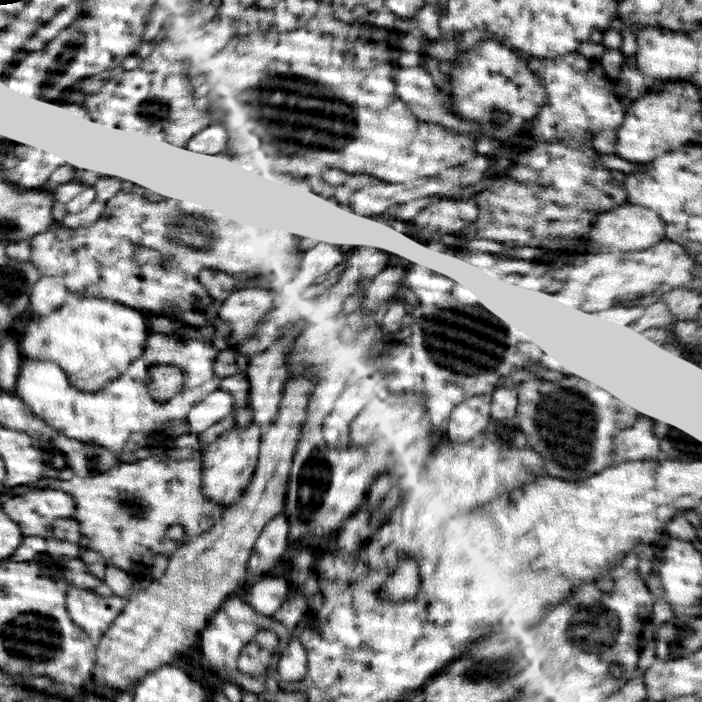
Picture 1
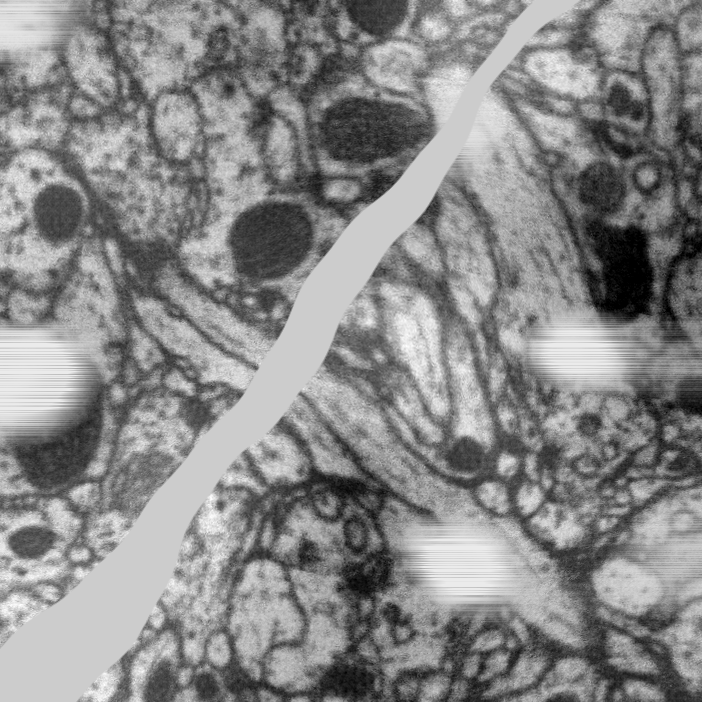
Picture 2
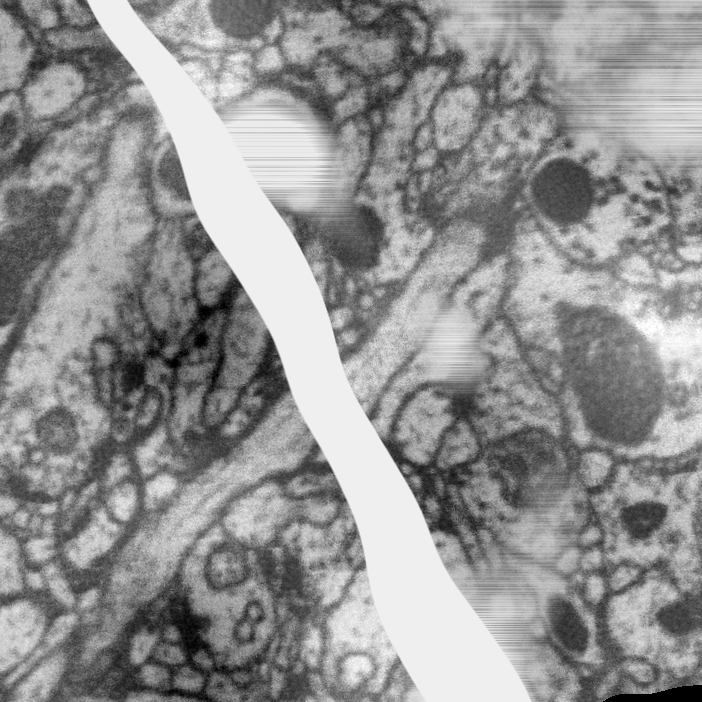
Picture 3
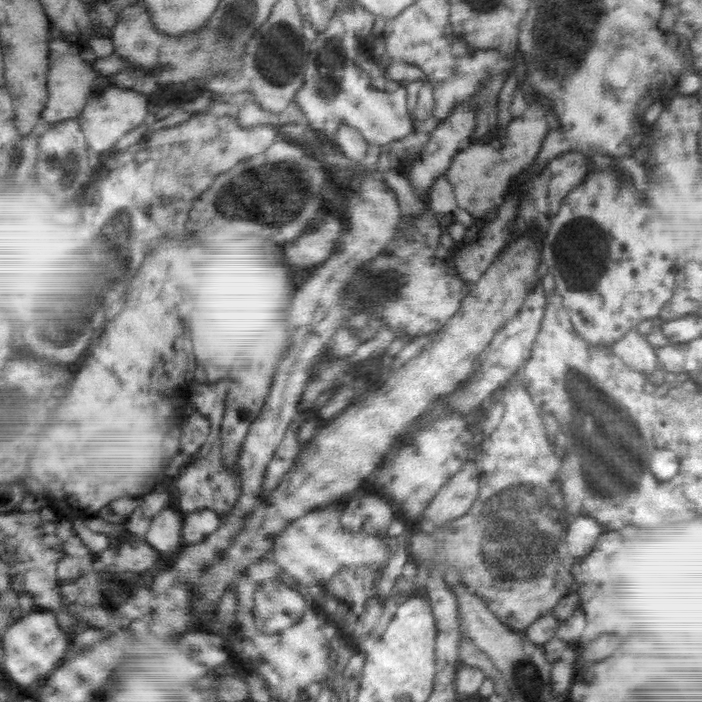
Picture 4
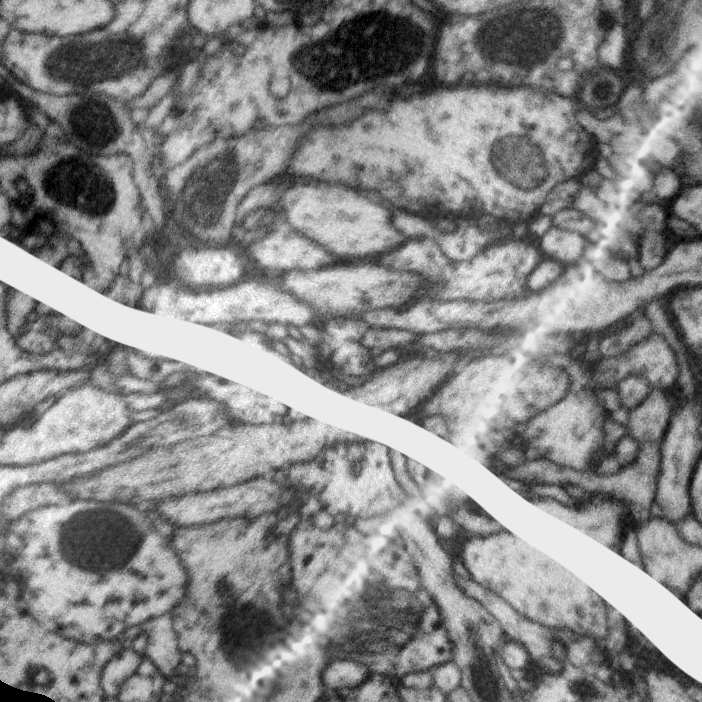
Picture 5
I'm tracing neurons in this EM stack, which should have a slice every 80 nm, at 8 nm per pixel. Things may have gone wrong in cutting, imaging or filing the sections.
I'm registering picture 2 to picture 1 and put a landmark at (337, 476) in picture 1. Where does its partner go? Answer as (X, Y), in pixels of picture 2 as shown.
(466, 429)

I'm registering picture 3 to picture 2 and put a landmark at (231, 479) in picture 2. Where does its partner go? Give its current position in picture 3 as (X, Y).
(470, 455)

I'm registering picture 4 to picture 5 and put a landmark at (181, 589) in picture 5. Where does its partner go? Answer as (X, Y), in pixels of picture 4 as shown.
(591, 347)

